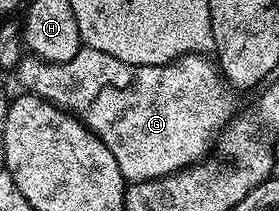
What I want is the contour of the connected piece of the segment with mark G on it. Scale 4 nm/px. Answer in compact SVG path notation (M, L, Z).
M86 47L78 51L72 61L49 63L37 57L23 57L16 68L19 88L31 95L55 103L62 111L74 115L116 157L120 173L130 183L145 179L163 179L184 167L192 167L207 154L206 142L221 132L235 118L234 95L217 66L199 55L185 55L164 65L132 65L100 53L100 49Z

